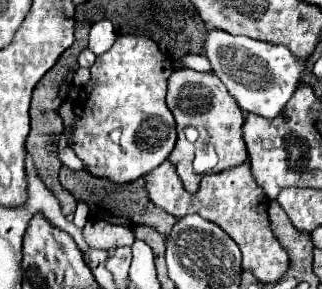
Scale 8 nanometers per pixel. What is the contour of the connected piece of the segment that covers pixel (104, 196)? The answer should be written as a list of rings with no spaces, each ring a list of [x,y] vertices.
[[[61,166],[61,172],[59,172],[59,180],[61,184],[77,198],[77,200],[83,200],[89,204],[91,212],[89,212],[89,218],[93,220],[105,220],[105,222],[111,222],[111,224],[123,224],[123,226],[137,226],[137,224],[145,224],[145,226],[151,226],[155,228],[157,232],[161,232],[163,236],[169,236],[171,228],[175,226],[177,218],[173,218],[169,212],[165,212],[163,208],[155,206],[153,202],[149,202],[149,196],[147,196],[147,190],[145,190],[145,178],[141,180],[135,180],[135,182],[129,182],[129,184],[113,184],[111,180],[105,180],[105,178],[97,178],[89,172],[75,172],[67,166]]]

